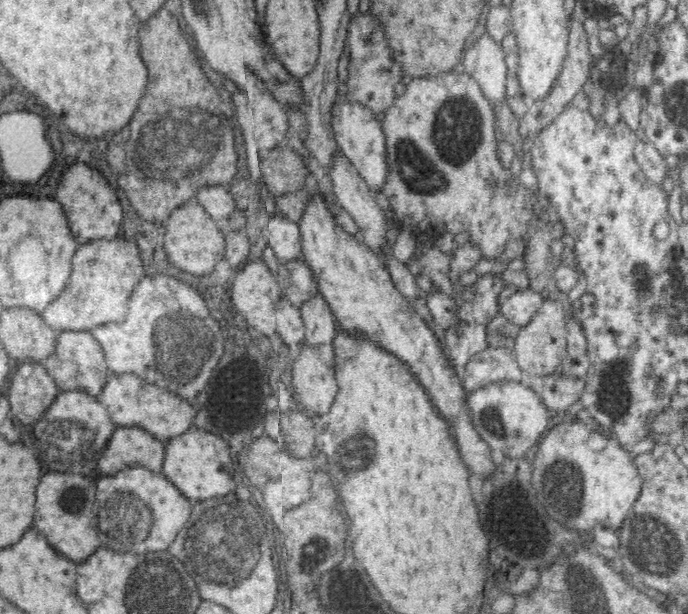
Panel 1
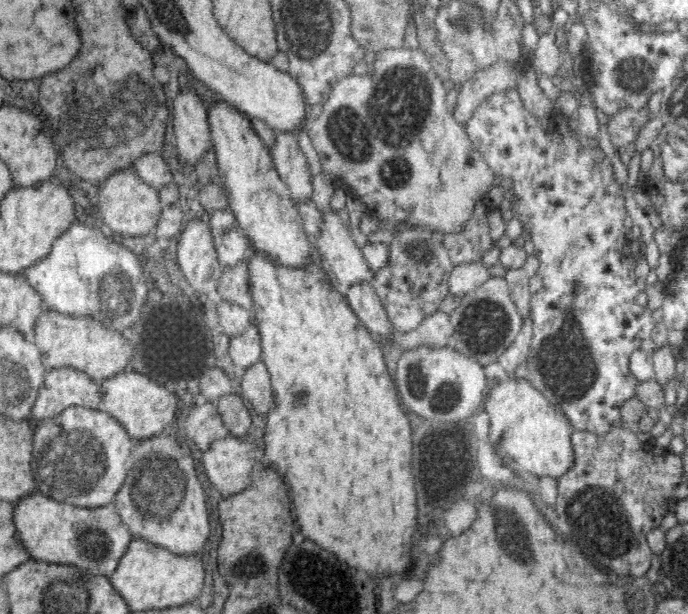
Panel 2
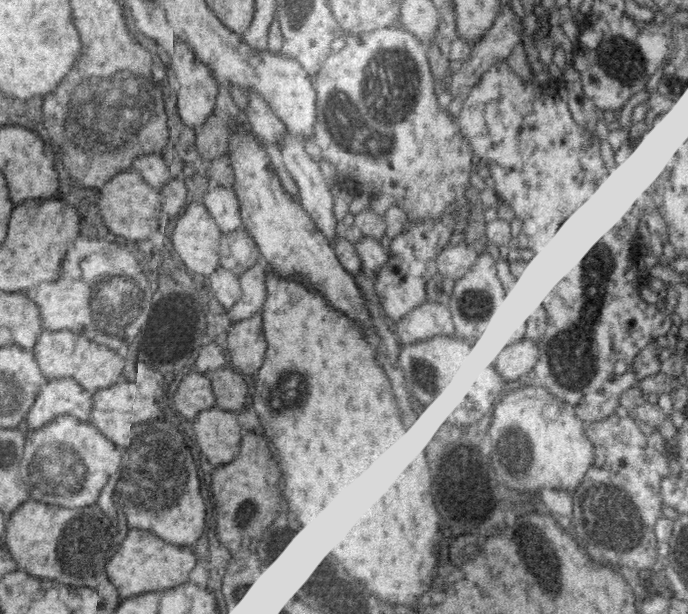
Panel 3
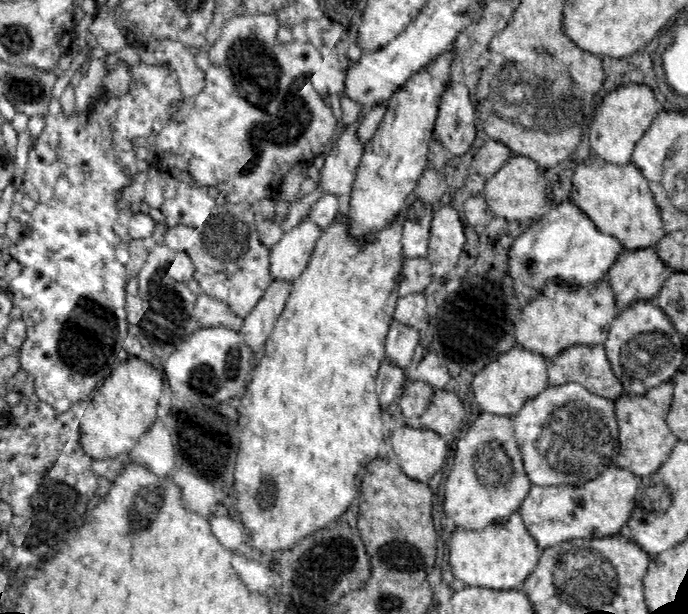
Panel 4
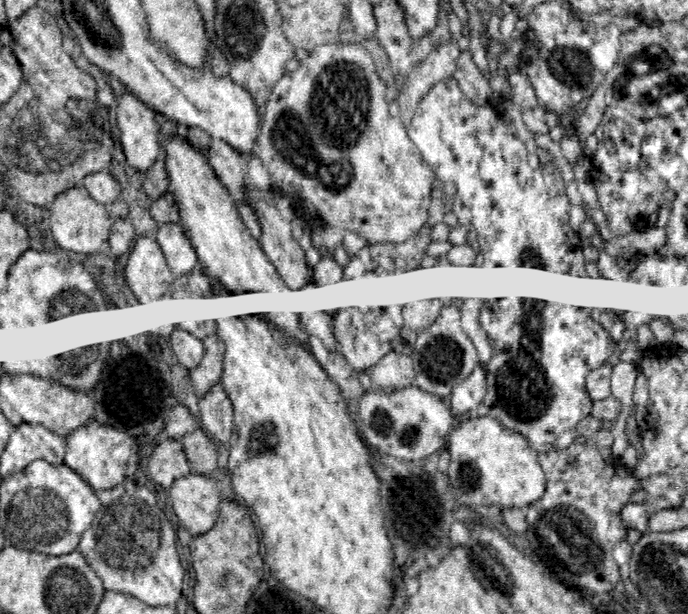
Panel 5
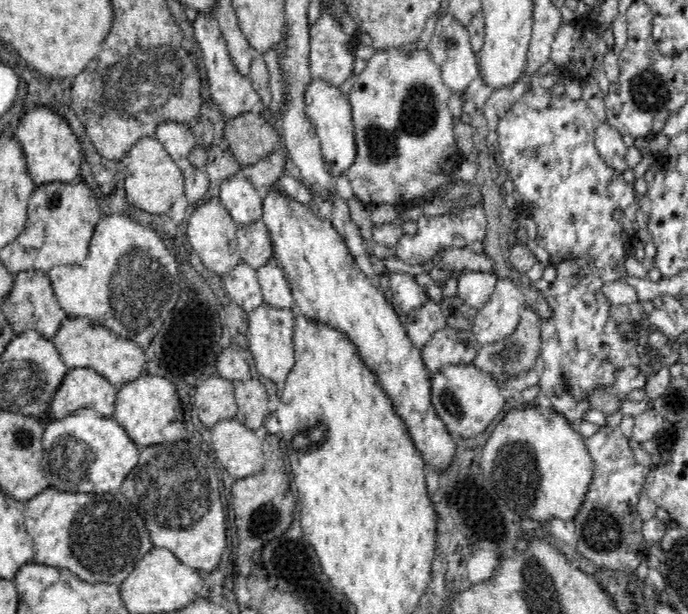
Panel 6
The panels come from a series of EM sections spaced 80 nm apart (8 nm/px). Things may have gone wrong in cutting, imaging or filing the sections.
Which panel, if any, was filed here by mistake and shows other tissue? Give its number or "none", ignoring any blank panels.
none

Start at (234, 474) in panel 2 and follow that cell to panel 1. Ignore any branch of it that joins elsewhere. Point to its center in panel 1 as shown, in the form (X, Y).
(288, 479)

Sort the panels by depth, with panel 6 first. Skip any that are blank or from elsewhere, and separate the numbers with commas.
6, 1, 3, 5, 2, 4

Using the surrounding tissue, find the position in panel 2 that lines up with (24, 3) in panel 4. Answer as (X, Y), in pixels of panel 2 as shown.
(628, 34)

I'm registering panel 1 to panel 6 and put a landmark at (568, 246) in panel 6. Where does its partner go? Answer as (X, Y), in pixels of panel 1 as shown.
(611, 264)

